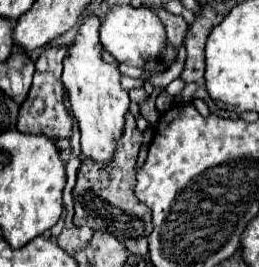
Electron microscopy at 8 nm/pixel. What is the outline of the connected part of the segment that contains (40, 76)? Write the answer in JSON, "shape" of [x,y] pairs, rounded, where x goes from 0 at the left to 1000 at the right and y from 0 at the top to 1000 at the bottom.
{"shape":[[[185,176],[154,221],[139,228],[139,266],[131,266],[131,296],[124,296],[124,326],[116,348],[100,363],[100,378],[77,393],[77,423],[69,423],[69,491],[85,498],[124,498],[124,506],[178,506],[193,521],[270,521],[278,506],[278,431],[255,416],[247,401],[247,371],[239,371],[239,221],[255,206],[255,184],[239,176]]]}

